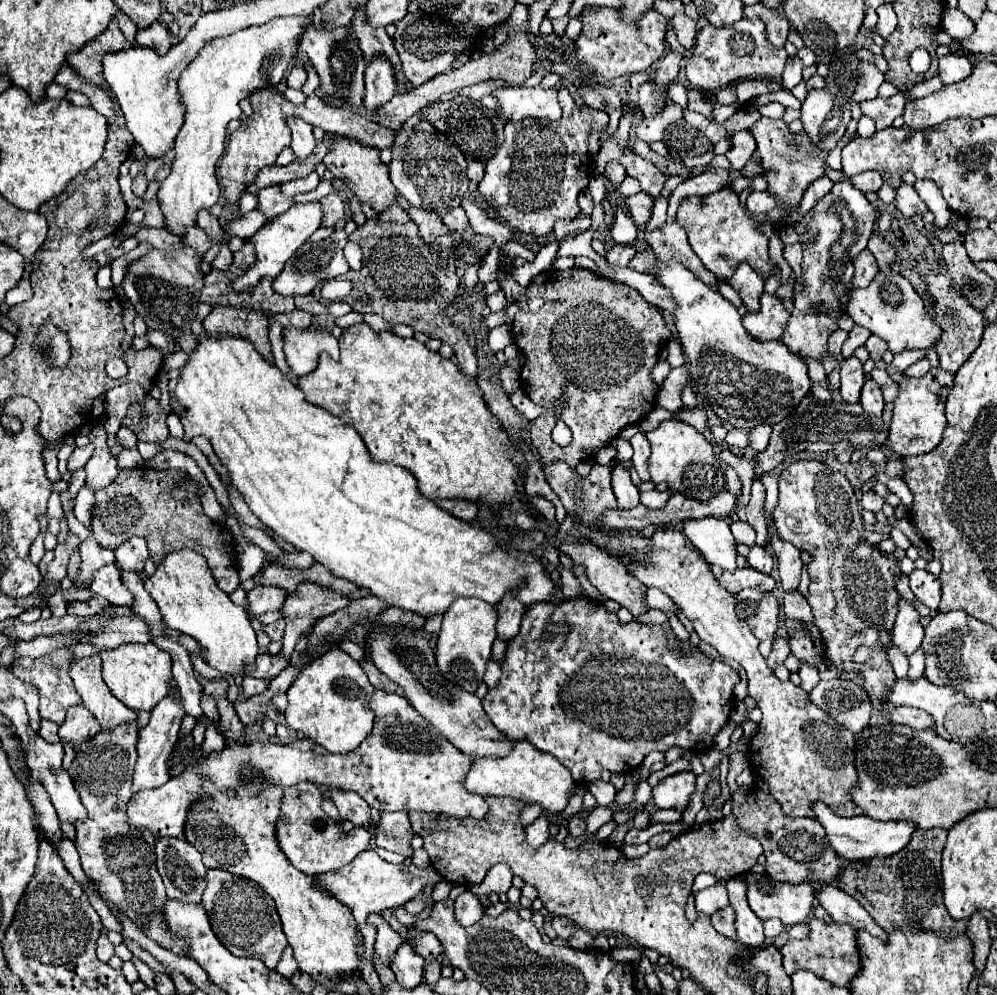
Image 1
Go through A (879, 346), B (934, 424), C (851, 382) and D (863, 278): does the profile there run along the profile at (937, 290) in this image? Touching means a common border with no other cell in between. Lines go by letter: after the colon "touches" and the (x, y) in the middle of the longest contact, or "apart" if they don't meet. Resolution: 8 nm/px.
A: apart
B: touches (946, 370)
C: apart
D: apart

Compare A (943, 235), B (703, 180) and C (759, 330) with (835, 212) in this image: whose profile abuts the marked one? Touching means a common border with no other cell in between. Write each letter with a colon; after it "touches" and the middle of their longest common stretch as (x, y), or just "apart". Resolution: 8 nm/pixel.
A: apart
B: apart
C: touches (784, 327)

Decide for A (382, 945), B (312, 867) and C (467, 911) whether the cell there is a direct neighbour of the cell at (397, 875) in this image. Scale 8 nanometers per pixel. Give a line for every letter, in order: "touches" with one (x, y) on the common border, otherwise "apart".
A: touches (374, 926)
B: touches (345, 864)
C: apart

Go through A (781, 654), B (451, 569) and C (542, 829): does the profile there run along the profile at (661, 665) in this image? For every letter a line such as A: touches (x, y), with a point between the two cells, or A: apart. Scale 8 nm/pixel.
A: apart
B: touches (539, 601)
C: apart

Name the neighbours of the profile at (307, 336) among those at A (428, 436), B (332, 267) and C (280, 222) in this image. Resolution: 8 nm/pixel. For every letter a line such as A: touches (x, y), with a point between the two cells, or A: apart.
A: touches (325, 353)
B: apart
C: apart

